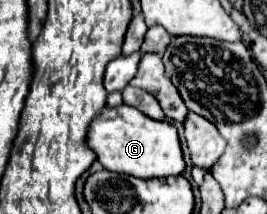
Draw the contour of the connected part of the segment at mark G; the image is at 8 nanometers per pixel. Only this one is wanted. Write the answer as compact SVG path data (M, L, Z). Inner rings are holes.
M120 104L104 106L88 126L86 146L96 152L98 162L112 172L130 174L136 178L164 178L178 176L184 170L184 158L178 142L178 132L170 122L156 122L140 110Z

